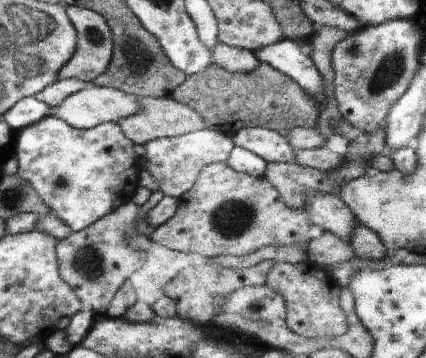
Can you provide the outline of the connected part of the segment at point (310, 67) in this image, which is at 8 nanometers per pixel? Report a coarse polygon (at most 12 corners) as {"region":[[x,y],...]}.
{"region":[[283,38],[254,55],[296,80],[322,105],[322,76],[297,42]]}

